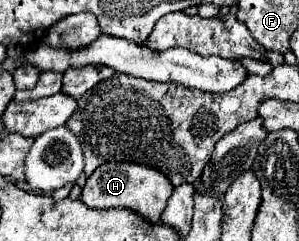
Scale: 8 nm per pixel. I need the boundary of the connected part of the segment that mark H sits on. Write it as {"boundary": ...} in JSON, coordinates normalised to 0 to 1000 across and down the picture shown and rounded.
{"boundary":[[[351,676],[324,693],[311,726],[291,743],[271,801],[271,834],[311,867],[378,867],[378,859],[438,867],[485,917],[505,917],[505,934],[518,934],[532,925],[572,801],[579,801],[572,751],[512,693],[478,693],[465,676]]]}

